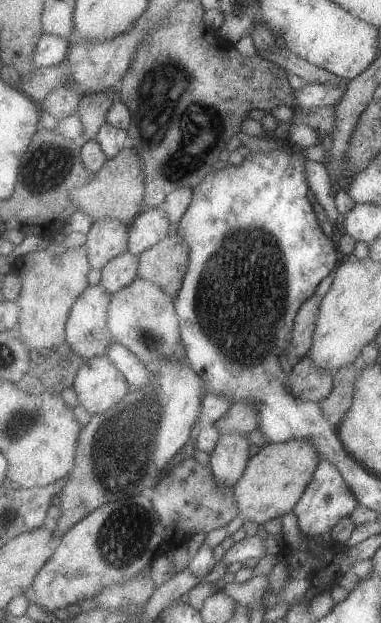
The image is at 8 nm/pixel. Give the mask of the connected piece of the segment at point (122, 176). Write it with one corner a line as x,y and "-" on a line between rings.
130,144
117,157
109,160
93,183
76,189
73,192
73,201
79,205
82,212
93,217
95,222
105,217
113,217
132,226
135,225
137,216
144,211
141,205
144,195
145,167
141,165
141,155
137,155
137,149

